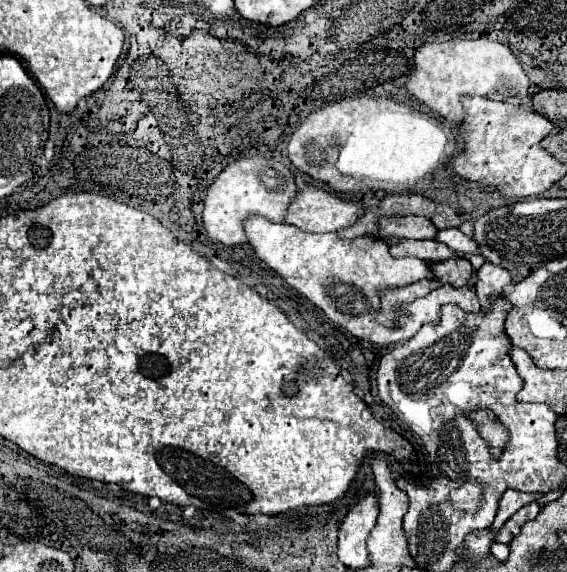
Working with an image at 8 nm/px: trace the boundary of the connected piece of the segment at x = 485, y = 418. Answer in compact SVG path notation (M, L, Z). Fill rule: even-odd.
M478 409L478 411L470 411L466 415L476 425L480 437L488 443L490 455L494 459L498 459L498 455L502 453L502 449L508 441L508 429L498 421L498 417L490 409Z

